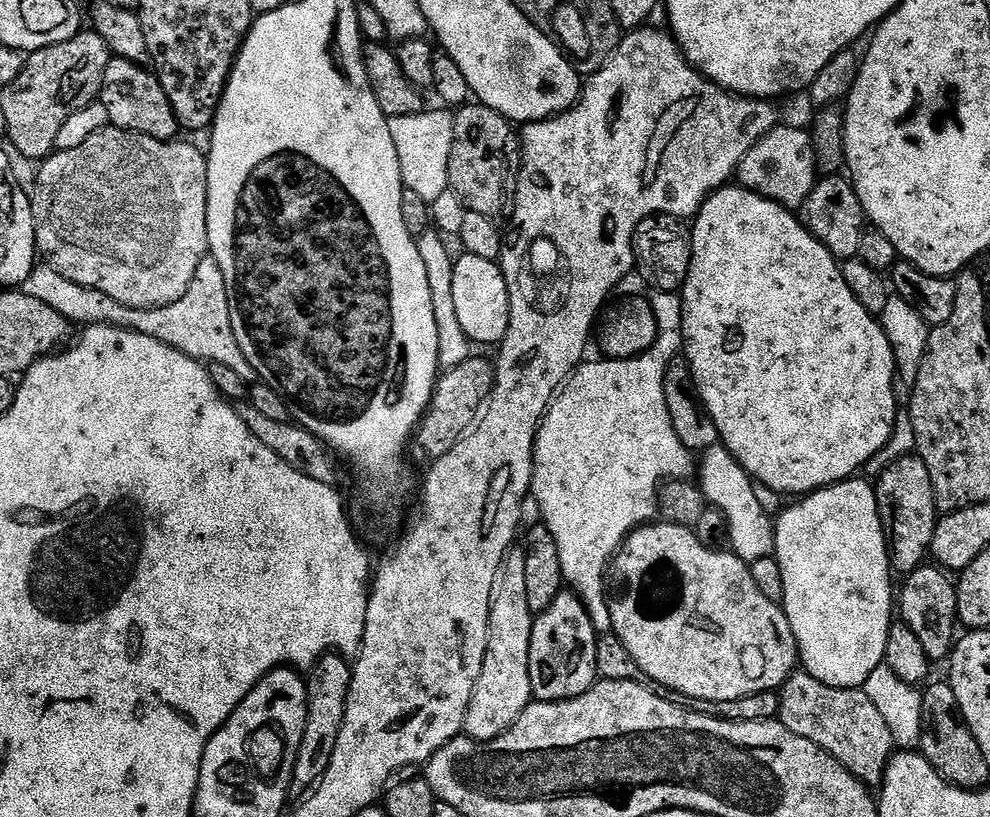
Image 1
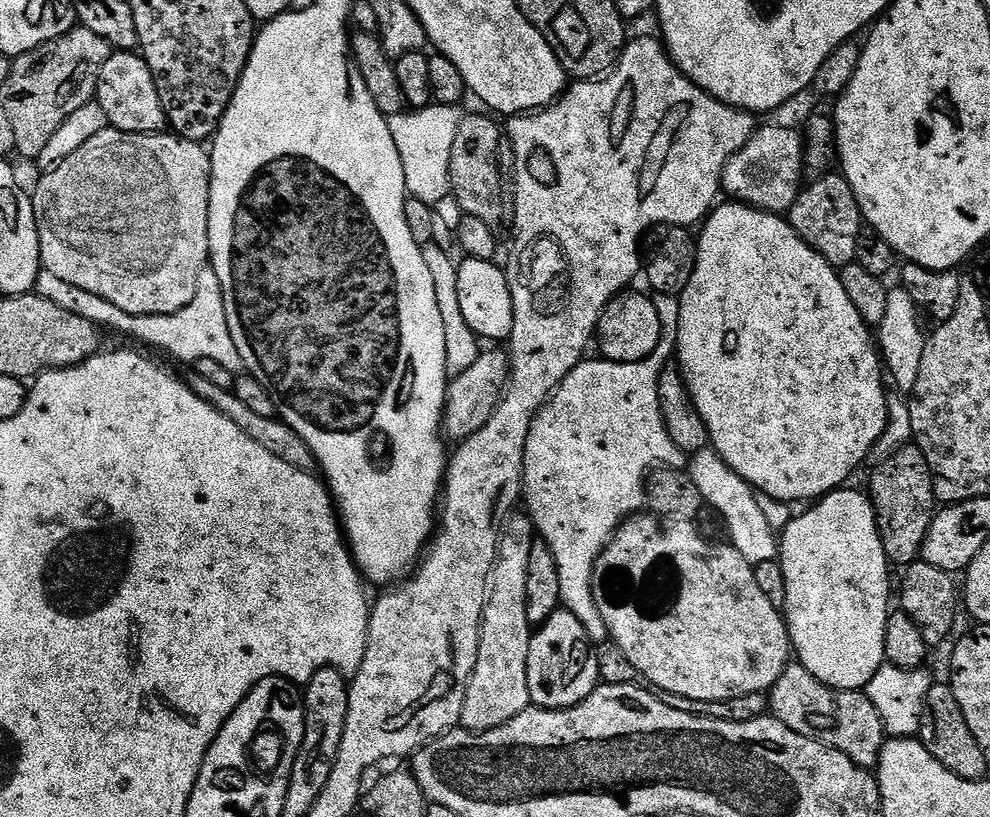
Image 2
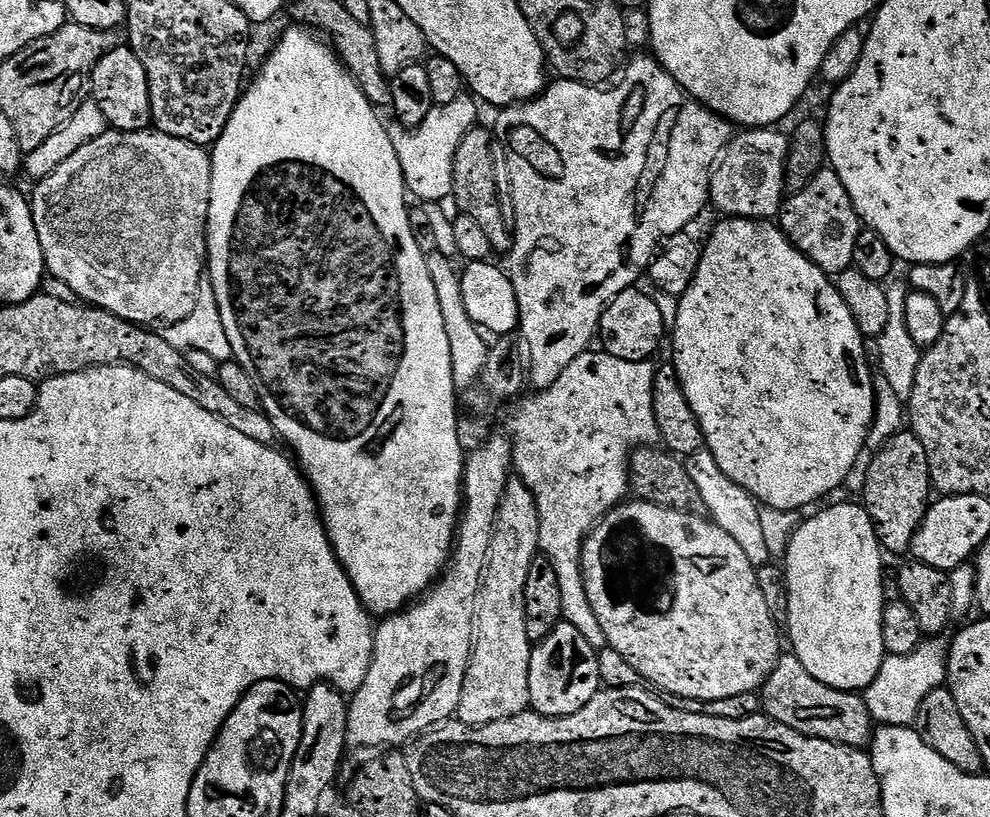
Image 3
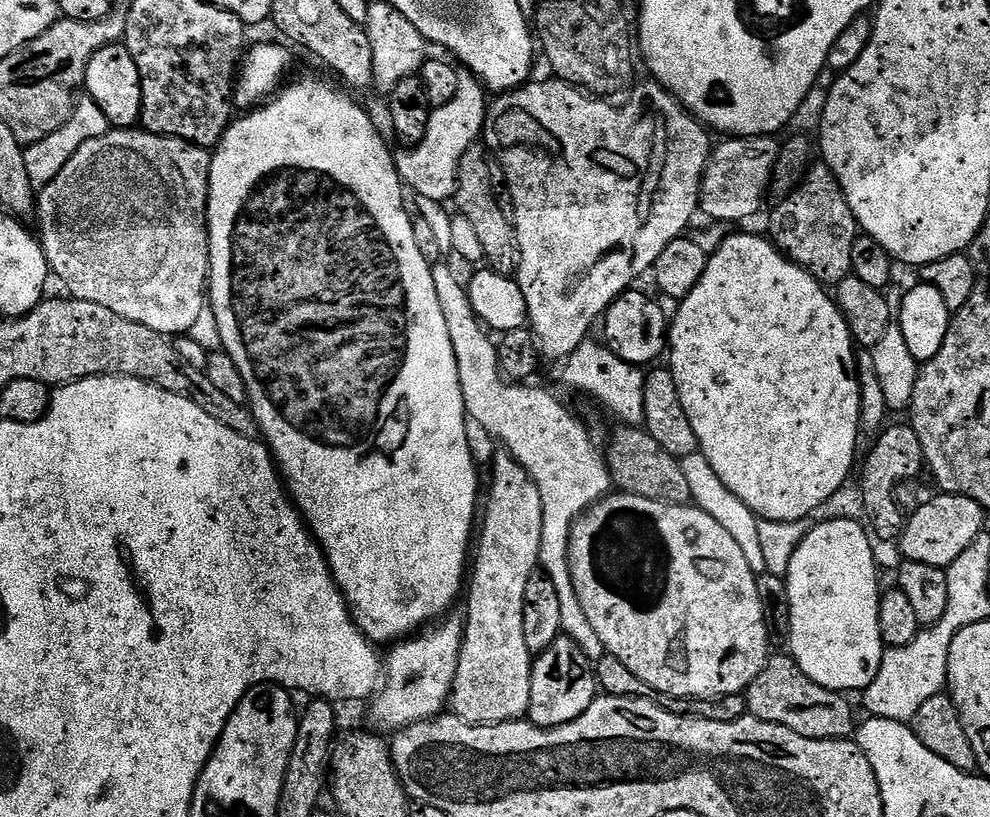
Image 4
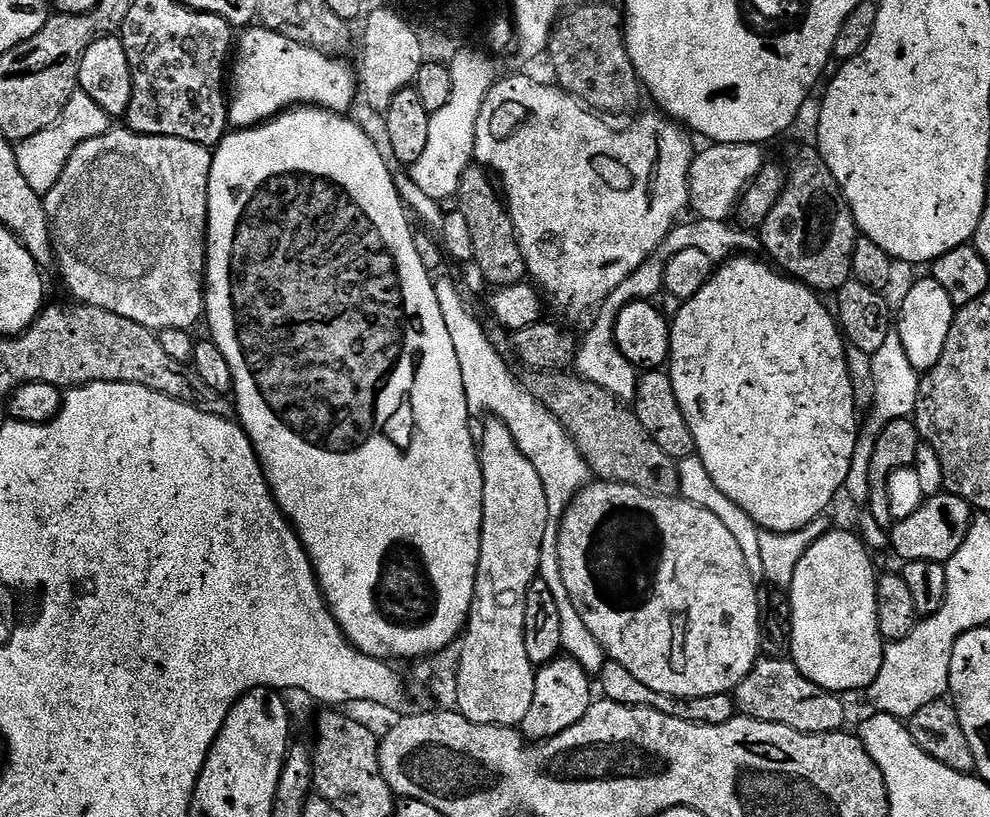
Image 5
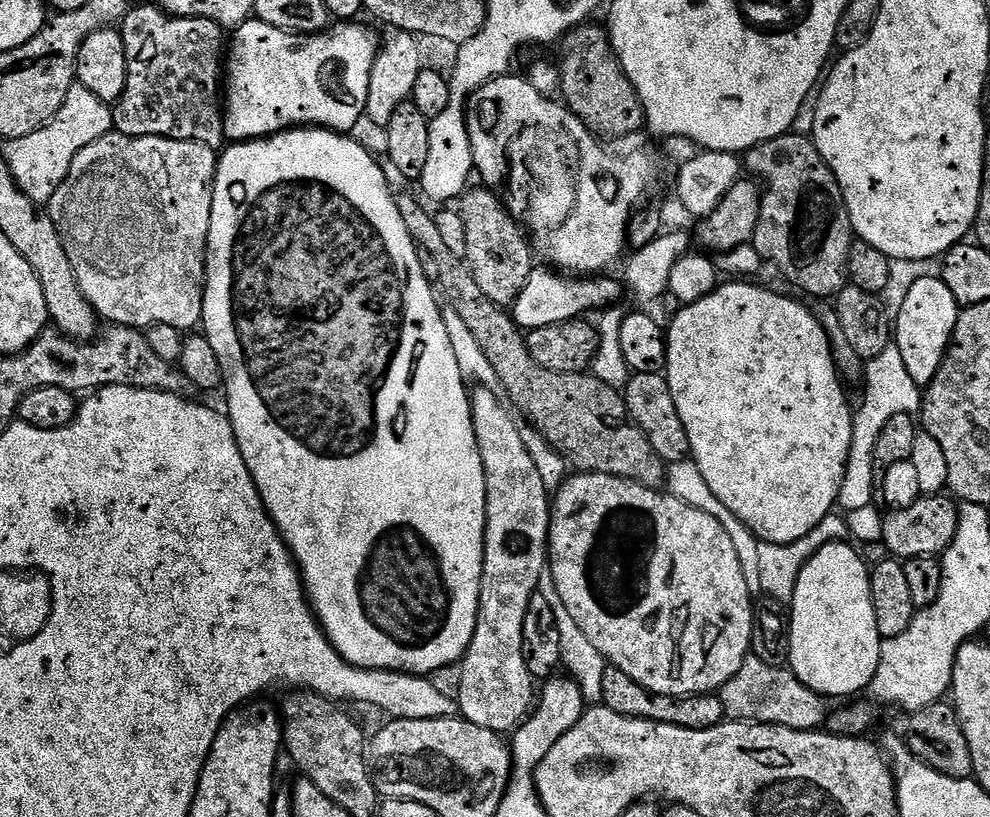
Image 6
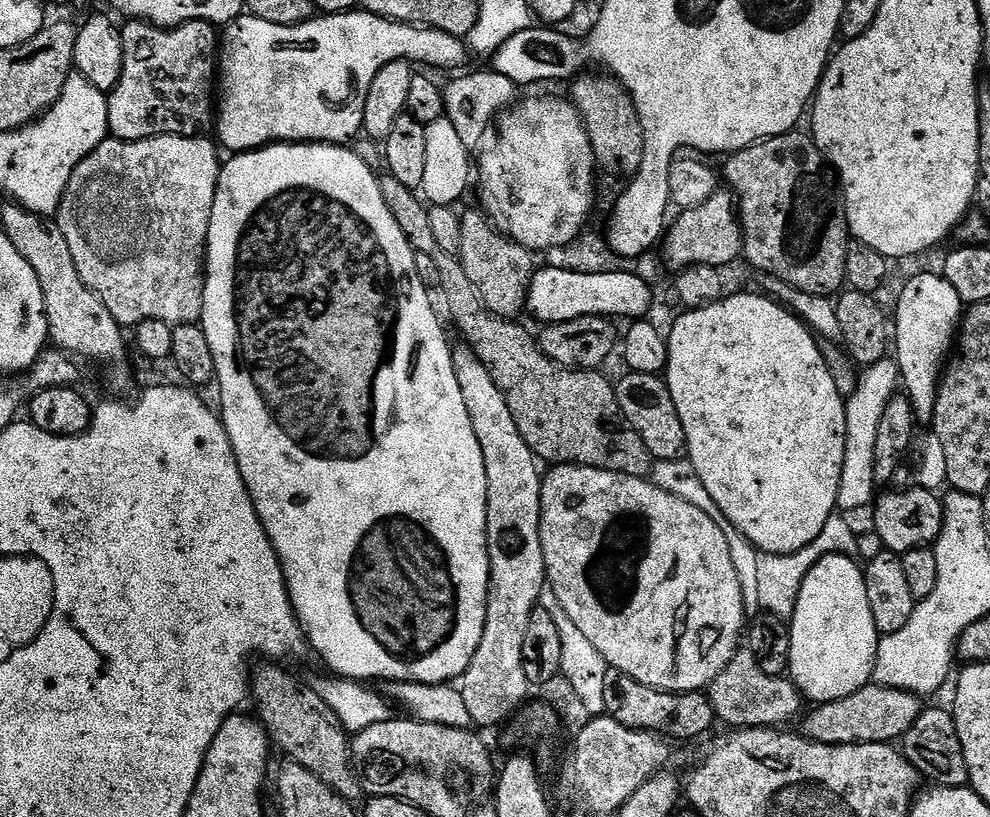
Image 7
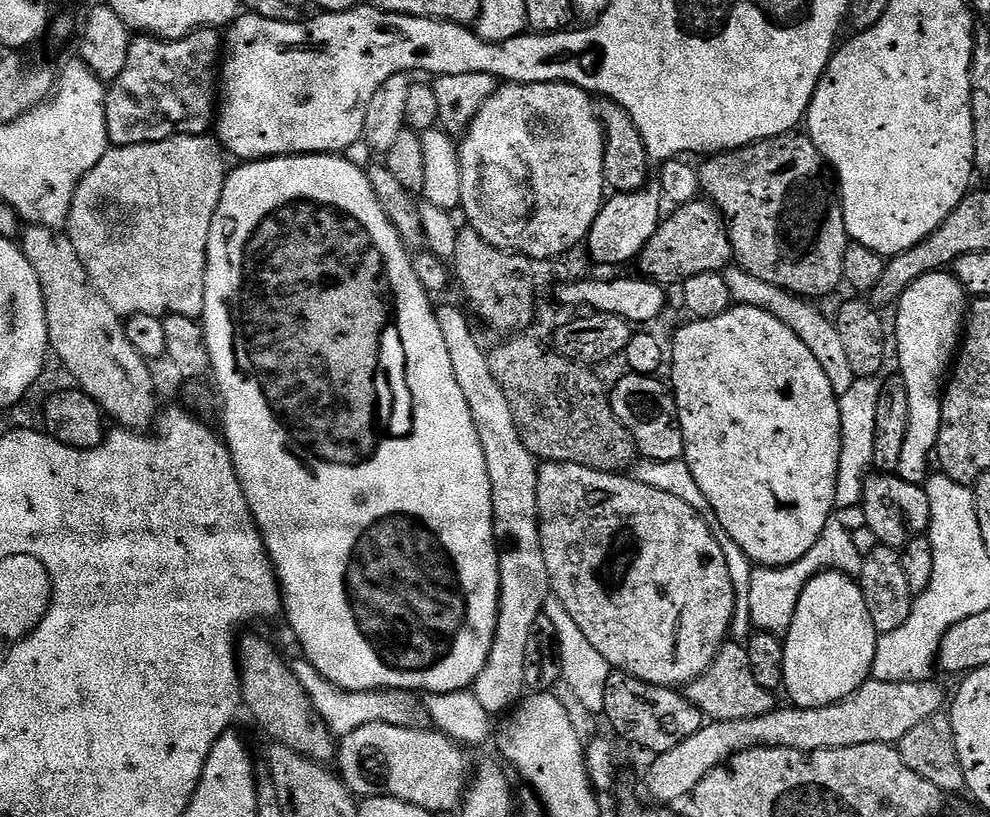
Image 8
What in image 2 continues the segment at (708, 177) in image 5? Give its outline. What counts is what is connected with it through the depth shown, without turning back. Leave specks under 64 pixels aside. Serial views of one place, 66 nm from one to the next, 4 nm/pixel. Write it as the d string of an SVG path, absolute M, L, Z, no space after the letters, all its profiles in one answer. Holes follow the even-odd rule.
M768 124L765 128L764 125L757 127L750 142L746 142L738 154L728 159L728 165L724 168L722 192L725 197L752 208L786 214L799 198L805 180L804 142L801 133Z

